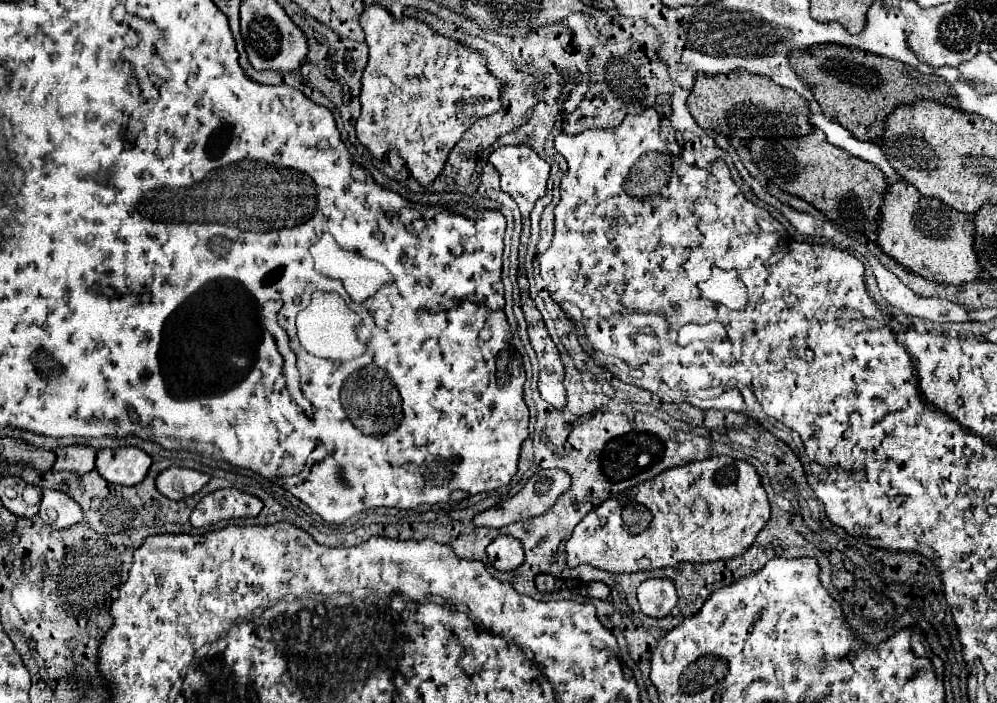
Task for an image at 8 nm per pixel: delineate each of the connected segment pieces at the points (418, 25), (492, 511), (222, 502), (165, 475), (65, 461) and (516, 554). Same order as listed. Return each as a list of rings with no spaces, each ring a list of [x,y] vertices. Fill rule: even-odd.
[[[371,4],[361,14],[361,26],[367,36],[369,62],[363,72],[357,140],[377,160],[383,160],[391,150],[397,150],[411,176],[421,186],[429,186],[441,174],[449,152],[461,140],[463,132],[479,118],[485,118],[501,108],[503,82],[491,76],[483,52],[437,34],[431,26],[417,18],[403,16],[401,20],[395,20],[385,6]]]
[[[537,470],[537,472],[527,480],[527,484],[523,486],[521,492],[517,492],[513,498],[501,502],[499,506],[489,508],[489,510],[477,514],[477,516],[473,518],[473,524],[475,524],[475,526],[501,528],[501,526],[507,526],[507,524],[517,522],[517,520],[527,520],[527,518],[545,514],[545,512],[555,504],[555,500],[557,500],[563,492],[569,490],[569,486],[571,486],[571,478],[569,478],[567,472],[563,472],[563,470]]]
[[[221,488],[201,498],[201,502],[191,512],[191,524],[195,528],[215,524],[229,518],[247,518],[257,516],[263,508],[263,502],[247,492],[237,488]]]
[[[171,466],[157,476],[159,492],[171,500],[183,500],[187,496],[193,496],[207,482],[209,482],[209,474],[181,466]]]
[[[67,446],[57,448],[57,462],[53,470],[73,470],[77,474],[87,474],[95,468],[97,450],[91,446]]]
[[[499,536],[487,546],[487,558],[497,570],[509,572],[523,564],[523,546],[513,536]]]

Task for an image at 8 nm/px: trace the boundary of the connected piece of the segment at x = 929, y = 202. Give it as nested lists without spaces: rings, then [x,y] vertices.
[[[905,180],[889,186],[885,204],[881,208],[881,226],[877,244],[887,256],[911,272],[929,278],[931,282],[963,284],[973,282],[981,274],[979,258],[973,250],[975,226],[973,218],[957,212],[935,198],[925,198],[915,186]]]

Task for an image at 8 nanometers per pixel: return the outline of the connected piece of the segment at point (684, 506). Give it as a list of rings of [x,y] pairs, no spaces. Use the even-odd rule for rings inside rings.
[[[715,456],[701,462],[669,468],[631,490],[639,492],[631,496],[619,494],[605,500],[575,526],[573,536],[565,544],[569,568],[591,564],[607,572],[635,572],[635,560],[643,556],[651,560],[653,568],[675,566],[679,562],[727,560],[743,554],[753,544],[771,514],[767,494],[763,488],[759,488],[759,476],[755,468],[729,456]]]

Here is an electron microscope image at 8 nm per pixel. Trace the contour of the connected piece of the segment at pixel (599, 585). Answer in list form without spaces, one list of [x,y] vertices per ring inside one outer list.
[[[591,582],[591,584],[589,584],[589,596],[591,596],[591,598],[605,600],[605,598],[609,596],[609,586],[603,584],[603,582]]]

